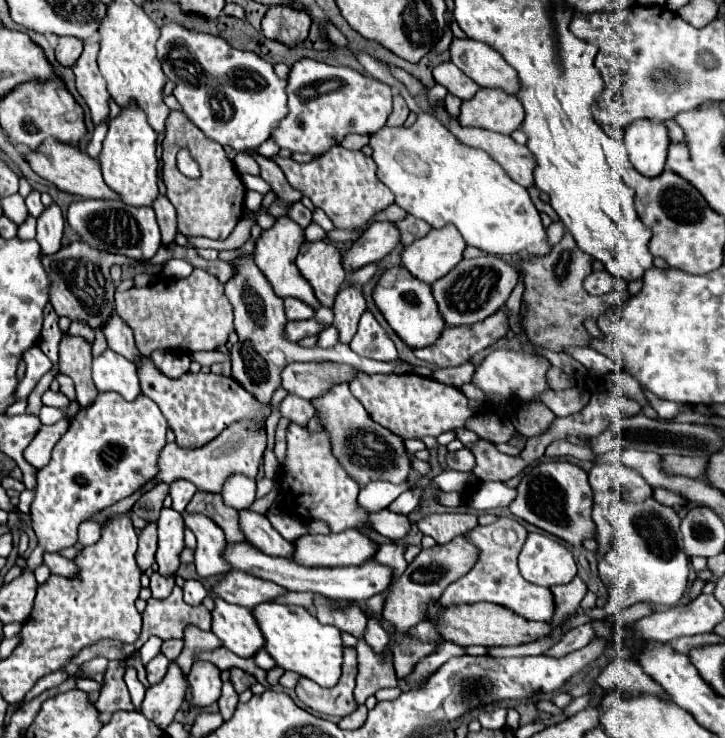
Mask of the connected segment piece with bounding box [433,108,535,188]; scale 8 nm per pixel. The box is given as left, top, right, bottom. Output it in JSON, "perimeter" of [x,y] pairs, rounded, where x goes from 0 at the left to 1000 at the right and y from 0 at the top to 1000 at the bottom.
{"perimeter":[[[600,146],[597,154],[644,198],[669,203],[683,220],[694,225],[694,230],[721,255],[732,255],[735,230],[738,230],[738,211],[730,206],[727,198],[708,192],[705,184],[672,179],[663,173],[639,173],[633,163],[619,163],[614,146]]]}

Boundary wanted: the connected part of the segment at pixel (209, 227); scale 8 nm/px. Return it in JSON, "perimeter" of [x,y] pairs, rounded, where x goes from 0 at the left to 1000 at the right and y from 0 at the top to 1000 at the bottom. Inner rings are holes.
{"perimeter":[[[244,149],[236,152],[230,163],[230,182],[225,187],[225,247],[230,252],[230,268],[244,285],[247,314],[252,320],[283,320],[310,325],[335,293],[338,252],[327,238],[319,217],[310,211],[308,198],[288,190],[252,152]],[[250,198],[261,201],[266,214],[274,220],[277,241],[266,244],[244,230],[241,211],[250,203]]]}

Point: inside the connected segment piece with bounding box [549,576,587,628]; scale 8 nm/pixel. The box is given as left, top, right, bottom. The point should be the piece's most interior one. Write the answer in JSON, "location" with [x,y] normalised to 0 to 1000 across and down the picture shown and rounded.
{"location":[781,810]}

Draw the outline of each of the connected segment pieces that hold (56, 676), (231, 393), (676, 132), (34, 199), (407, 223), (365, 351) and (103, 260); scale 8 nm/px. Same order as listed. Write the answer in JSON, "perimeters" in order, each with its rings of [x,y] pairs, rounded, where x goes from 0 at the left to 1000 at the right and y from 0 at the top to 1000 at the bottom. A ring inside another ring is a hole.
{"perimeters":[[[[76,908],[76,911],[70,911],[70,913],[65,913],[65,916],[59,916],[57,921],[51,921],[51,927],[37,938],[37,943],[34,943],[34,951],[40,951],[40,949],[46,949],[48,943],[54,943],[57,938],[62,938],[62,935],[68,935],[68,932],[76,932],[76,930],[81,930],[87,921],[92,921],[92,913],[87,911],[87,908]]],[[[194,485],[194,499],[189,499],[197,534],[217,545],[222,558],[228,561],[233,577],[244,591],[244,602],[255,607],[272,607],[302,591],[316,575],[332,566],[354,566],[371,564],[371,556],[349,542],[343,531],[338,531],[321,512],[308,512],[297,507],[252,507],[244,515],[228,512],[208,491],[208,485]]],[[[917,163],[914,168],[917,168],[920,176],[923,176],[923,190],[926,190],[926,195],[945,195],[945,179],[942,179],[942,173],[939,173],[931,163]]],[[[48,257],[37,266],[34,276],[37,276],[40,293],[46,293],[46,295],[54,295],[54,293],[57,293],[57,287],[59,287],[59,282],[62,282],[62,279],[57,276],[57,263],[54,263],[54,260],[48,260]]],[[[561,293],[556,298],[548,298],[545,301],[548,312],[550,312],[550,320],[553,320],[553,331],[564,331],[570,328],[575,320],[586,320],[586,314],[592,314],[592,304],[586,304],[583,298],[575,298],[570,293]]],[[[503,423],[498,428],[495,447],[481,469],[495,482],[506,482],[506,485],[526,488],[526,491],[545,491],[548,488],[545,466],[537,461],[531,447],[523,442],[517,428],[509,423]]],[[[112,325],[98,328],[73,347],[62,347],[59,360],[65,363],[65,371],[70,377],[70,412],[79,428],[92,428],[95,434],[106,434],[106,436],[120,436],[120,442],[126,442],[128,447],[142,444],[145,436],[159,423],[159,407],[156,407],[159,388],[150,374],[150,363],[159,355],[170,355],[170,350],[164,344],[150,344],[126,336]]]]}

